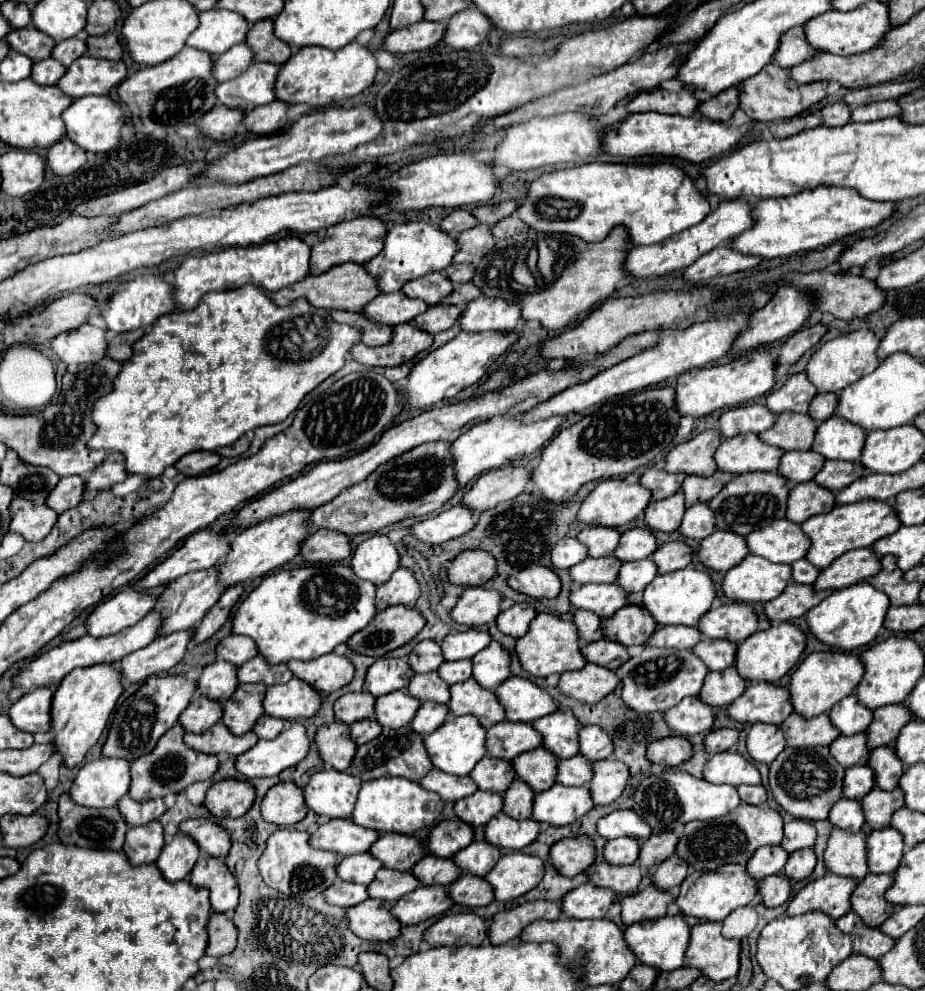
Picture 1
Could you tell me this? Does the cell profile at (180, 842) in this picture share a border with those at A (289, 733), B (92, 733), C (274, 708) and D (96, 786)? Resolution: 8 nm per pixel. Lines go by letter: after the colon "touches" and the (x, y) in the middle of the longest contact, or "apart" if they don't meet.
A: apart
B: apart
C: apart
D: apart

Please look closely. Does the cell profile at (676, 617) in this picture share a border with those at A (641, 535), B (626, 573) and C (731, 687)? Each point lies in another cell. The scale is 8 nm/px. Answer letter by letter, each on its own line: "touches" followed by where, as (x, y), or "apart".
A: apart
B: touches (650, 581)
C: apart

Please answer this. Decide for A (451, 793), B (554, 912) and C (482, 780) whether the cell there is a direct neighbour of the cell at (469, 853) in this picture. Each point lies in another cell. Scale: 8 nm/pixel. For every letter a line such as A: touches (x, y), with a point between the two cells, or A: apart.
A: apart
B: apart
C: apart

